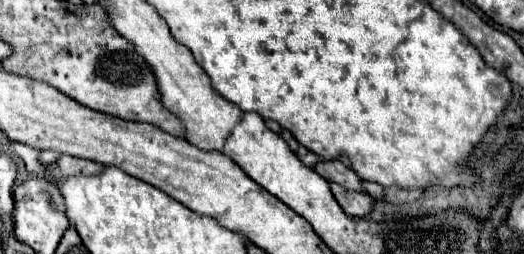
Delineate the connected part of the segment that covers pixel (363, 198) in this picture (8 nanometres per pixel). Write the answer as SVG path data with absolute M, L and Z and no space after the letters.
M335 182L329 184L331 186L331 192L335 196L335 200L339 202L339 206L343 208L345 214L349 216L365 216L371 212L371 206L373 206L373 198L365 192L355 192L355 190L347 190Z

